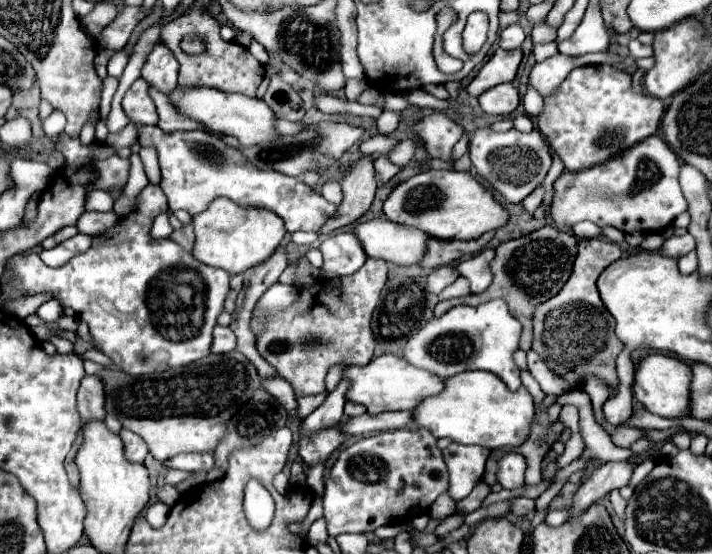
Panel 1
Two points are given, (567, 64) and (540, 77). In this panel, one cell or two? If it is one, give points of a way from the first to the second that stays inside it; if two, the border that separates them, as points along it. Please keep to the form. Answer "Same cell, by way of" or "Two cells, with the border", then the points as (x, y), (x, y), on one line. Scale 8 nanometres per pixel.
Same cell, by way of (553, 74)

